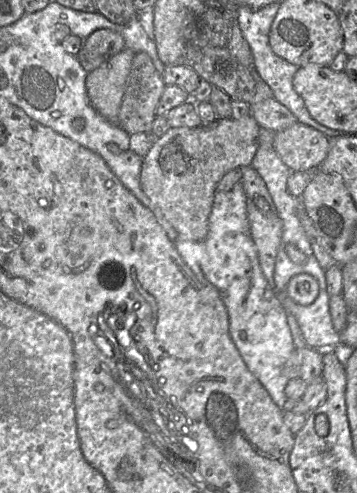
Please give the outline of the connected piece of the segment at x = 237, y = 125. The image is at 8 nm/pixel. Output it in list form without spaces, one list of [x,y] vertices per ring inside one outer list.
[[[249,114],[240,119],[217,118],[213,123],[194,128],[171,128],[161,137],[154,139],[149,151],[143,157],[141,188],[151,202],[161,210],[166,220],[178,233],[179,238],[195,242],[206,238],[217,186],[230,170],[251,166],[260,146],[260,128],[255,118]]]

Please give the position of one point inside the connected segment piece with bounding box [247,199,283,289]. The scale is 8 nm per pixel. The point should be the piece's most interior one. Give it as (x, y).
(266, 229)

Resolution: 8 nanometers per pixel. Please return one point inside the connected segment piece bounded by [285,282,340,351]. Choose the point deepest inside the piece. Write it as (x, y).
(314, 320)

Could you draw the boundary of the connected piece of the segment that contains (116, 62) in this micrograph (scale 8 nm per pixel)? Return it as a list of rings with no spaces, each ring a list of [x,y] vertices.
[[[124,48],[89,72],[85,81],[92,107],[107,121],[117,126],[120,126],[118,114],[134,55],[132,50]]]

